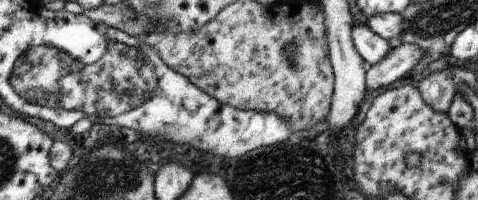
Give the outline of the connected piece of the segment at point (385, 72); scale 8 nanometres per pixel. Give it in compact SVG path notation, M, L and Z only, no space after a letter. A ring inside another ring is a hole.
M403 43L397 45L388 57L374 65L367 74L369 90L384 89L390 83L407 76L426 58L427 52L418 45Z

